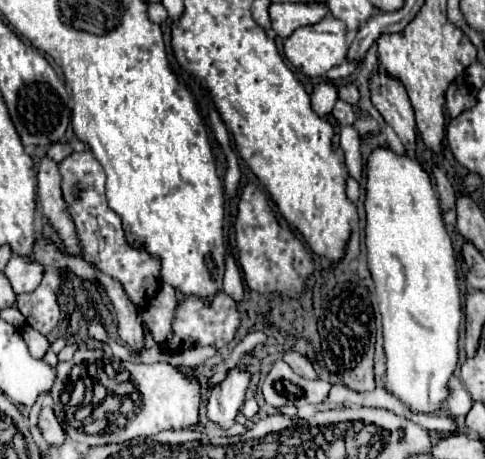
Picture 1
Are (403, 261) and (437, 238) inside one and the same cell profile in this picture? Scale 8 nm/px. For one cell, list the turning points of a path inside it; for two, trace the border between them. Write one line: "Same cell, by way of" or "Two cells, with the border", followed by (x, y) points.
Same cell, by way of (421, 252)

